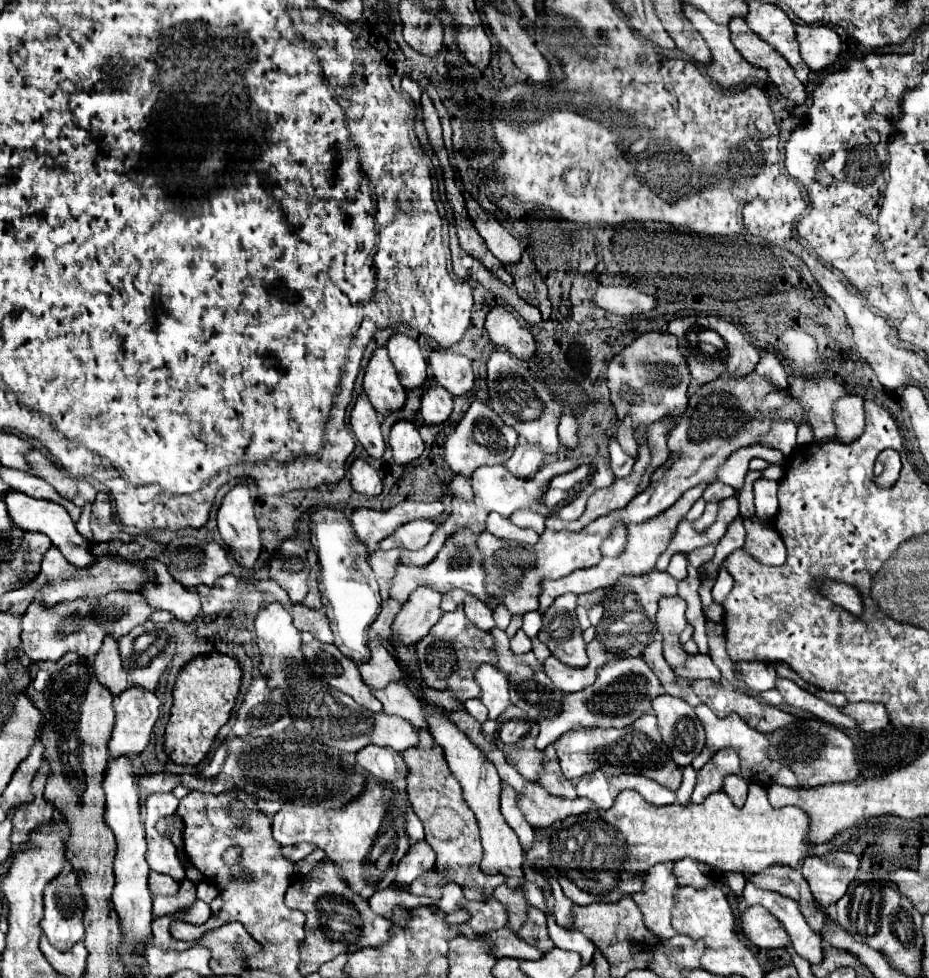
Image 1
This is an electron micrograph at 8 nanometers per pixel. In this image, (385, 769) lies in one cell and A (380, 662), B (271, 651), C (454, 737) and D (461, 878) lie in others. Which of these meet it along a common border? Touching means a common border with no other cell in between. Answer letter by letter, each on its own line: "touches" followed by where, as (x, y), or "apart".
A: apart
B: touches (378, 745)
C: apart
D: touches (407, 768)

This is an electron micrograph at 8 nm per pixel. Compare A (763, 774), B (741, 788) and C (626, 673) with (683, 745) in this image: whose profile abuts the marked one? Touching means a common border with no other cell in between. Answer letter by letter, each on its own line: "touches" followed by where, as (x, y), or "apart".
A: touches (704, 733)
B: apart
C: touches (651, 702)

